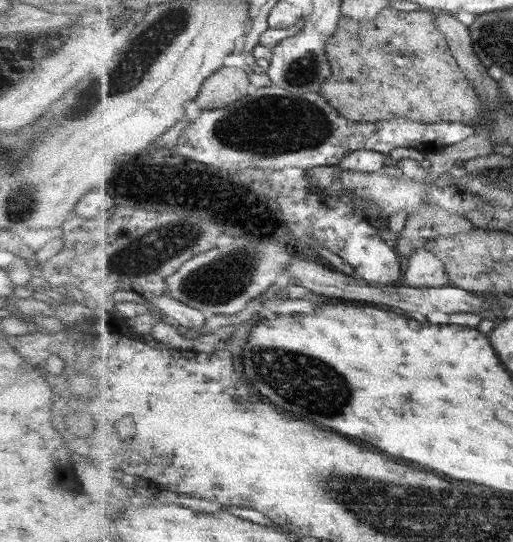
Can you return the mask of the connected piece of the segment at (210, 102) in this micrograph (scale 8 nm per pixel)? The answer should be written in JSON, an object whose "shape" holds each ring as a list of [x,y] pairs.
{"shape":[[[221,67],[216,75],[208,77],[193,102],[204,110],[221,110],[254,92],[249,70]]]}

